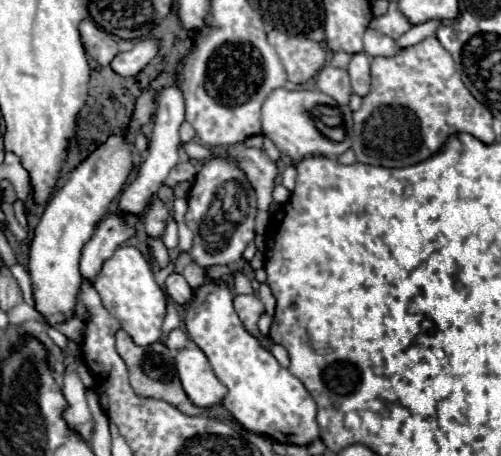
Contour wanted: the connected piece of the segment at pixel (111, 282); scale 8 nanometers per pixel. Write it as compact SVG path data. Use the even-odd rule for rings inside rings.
M120 246L104 262L94 280L94 288L102 298L104 308L120 322L138 346L148 346L160 340L160 328L166 316L166 296L158 286L154 272L142 252L134 246Z

